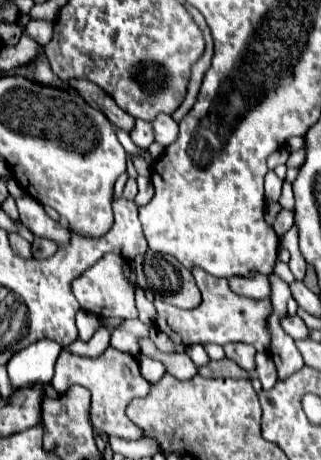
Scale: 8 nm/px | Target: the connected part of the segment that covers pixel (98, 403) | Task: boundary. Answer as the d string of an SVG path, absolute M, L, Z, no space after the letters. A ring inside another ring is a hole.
M108 347L102 355L98 357L78 357L64 349L56 361L56 373L52 379L52 387L58 393L64 393L70 385L84 385L92 393L92 407L90 407L90 419L94 429L98 429L104 435L114 435L122 439L140 439L144 431L132 423L126 415L126 407L134 397L146 397L150 393L150 385L142 373L140 373L140 363L136 361L134 355L122 353L114 347Z

